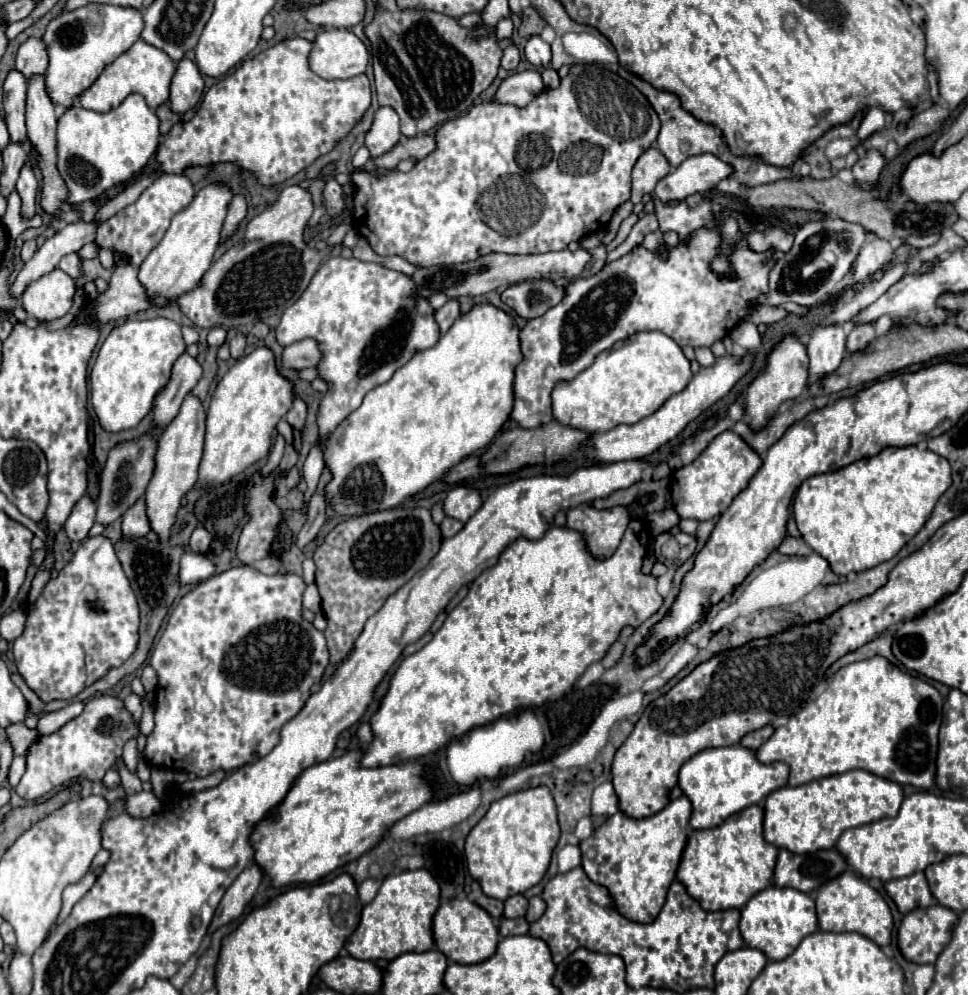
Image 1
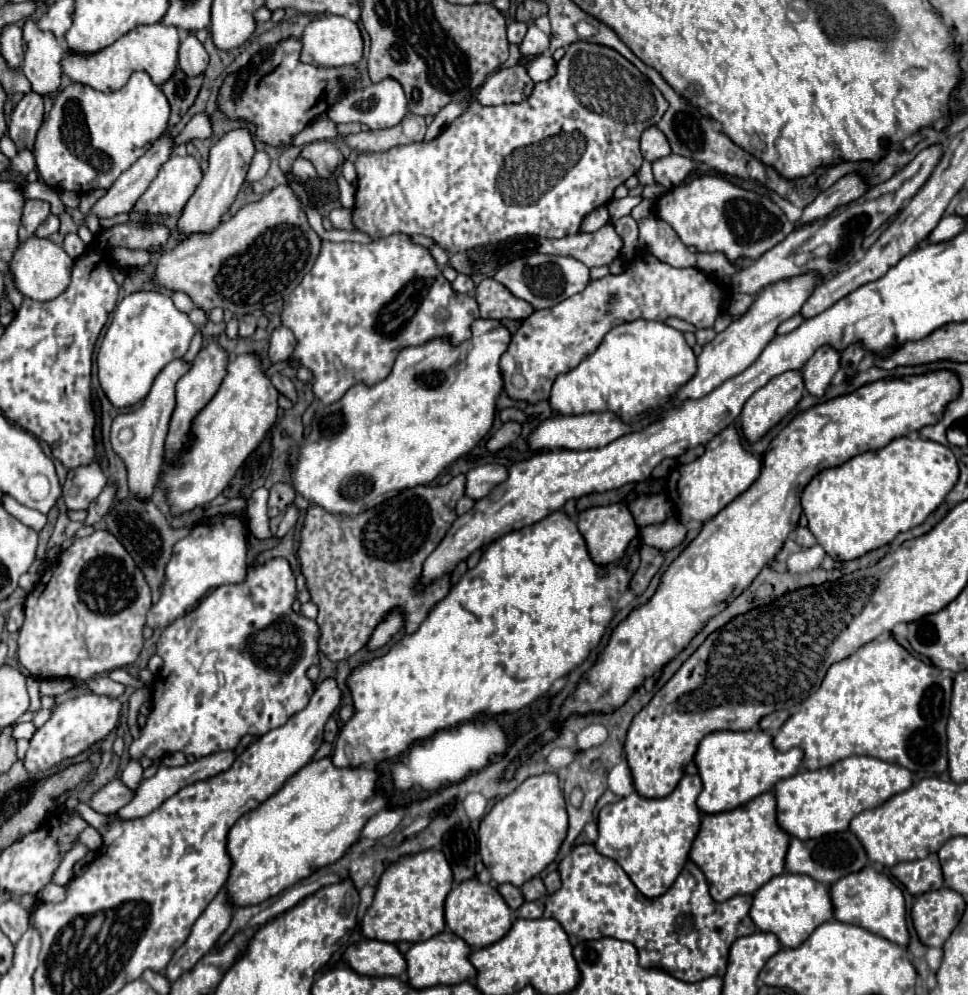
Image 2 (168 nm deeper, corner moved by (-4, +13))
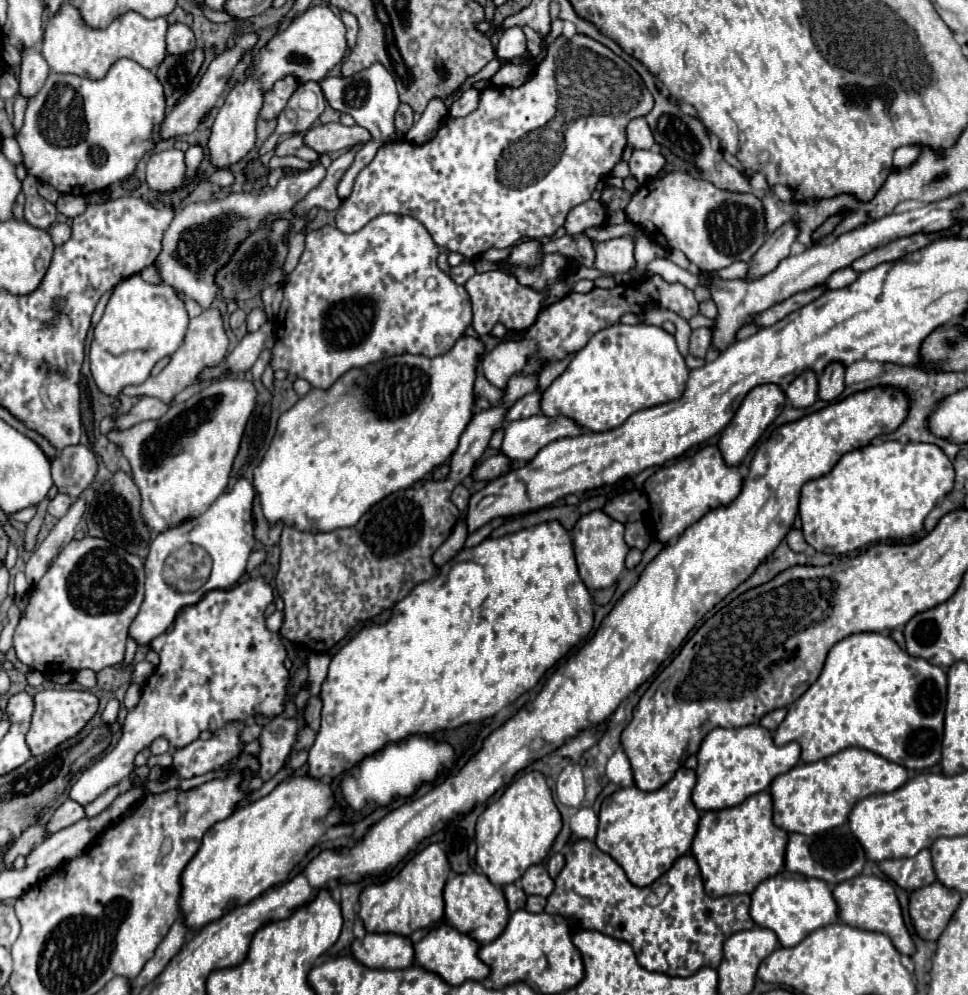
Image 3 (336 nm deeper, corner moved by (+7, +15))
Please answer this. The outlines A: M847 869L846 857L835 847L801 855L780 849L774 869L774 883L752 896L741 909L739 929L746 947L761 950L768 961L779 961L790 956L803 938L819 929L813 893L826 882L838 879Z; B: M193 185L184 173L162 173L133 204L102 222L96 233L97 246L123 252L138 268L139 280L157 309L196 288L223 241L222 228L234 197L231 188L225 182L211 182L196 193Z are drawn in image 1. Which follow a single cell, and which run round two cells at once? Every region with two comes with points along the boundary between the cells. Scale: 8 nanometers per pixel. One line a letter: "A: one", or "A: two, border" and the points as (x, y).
A: two, border (773, 884), (794, 887), (812, 895)
B: two, border (195, 192), (192, 200), (172, 217), (162, 238), (142, 260), (138, 269)

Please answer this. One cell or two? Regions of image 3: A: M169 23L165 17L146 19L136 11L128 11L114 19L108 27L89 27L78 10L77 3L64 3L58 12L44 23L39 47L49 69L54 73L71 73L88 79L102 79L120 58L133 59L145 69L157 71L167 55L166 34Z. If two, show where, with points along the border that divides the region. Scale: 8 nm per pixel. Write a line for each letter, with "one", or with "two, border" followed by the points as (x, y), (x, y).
A: one

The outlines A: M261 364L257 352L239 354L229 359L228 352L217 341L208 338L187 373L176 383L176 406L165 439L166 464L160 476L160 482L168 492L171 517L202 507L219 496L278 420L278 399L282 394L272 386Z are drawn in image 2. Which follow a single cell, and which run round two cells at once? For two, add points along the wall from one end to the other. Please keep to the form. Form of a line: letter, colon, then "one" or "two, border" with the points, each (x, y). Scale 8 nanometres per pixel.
A: two, border (229, 359), (218, 389), (192, 421), (191, 444), (176, 465), (165, 465)

